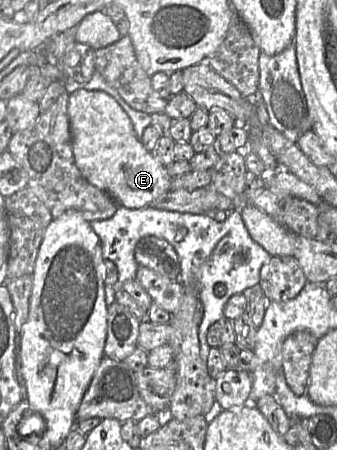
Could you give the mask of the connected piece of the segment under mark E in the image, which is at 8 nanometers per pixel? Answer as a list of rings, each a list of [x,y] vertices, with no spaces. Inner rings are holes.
[[[76,89],[69,94],[68,116],[77,168],[91,185],[109,194],[119,206],[144,208],[171,190],[172,178],[166,166],[137,139],[129,116],[114,98],[102,91]]]

